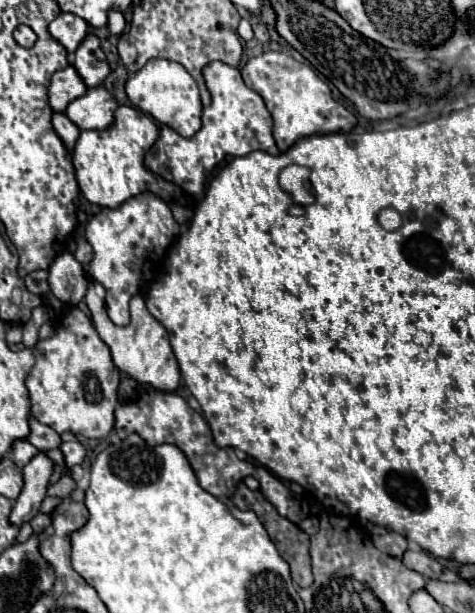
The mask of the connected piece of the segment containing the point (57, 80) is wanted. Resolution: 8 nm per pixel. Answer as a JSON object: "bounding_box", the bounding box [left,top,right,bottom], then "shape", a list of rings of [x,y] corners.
{"bounding_box":[49,66,87,112],"shape":[[[73,66],[55,72],[51,78],[51,86],[49,86],[51,110],[65,112],[67,102],[71,102],[71,98],[79,98],[79,94],[83,94],[83,90],[87,90],[87,88]]]}

